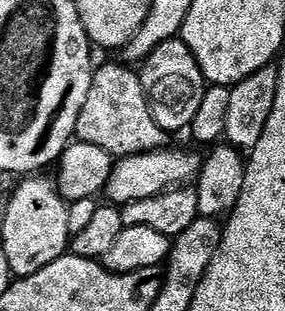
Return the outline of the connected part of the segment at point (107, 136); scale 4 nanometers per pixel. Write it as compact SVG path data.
M103 66L94 71L91 76L89 96L85 100L85 108L81 108L81 116L77 118L75 138L81 142L97 144L108 150L113 156L126 156L128 154L143 154L147 150L162 150L168 145L168 131L157 124L151 111L151 103L147 100L147 93L143 90L143 79L138 73L127 66Z

